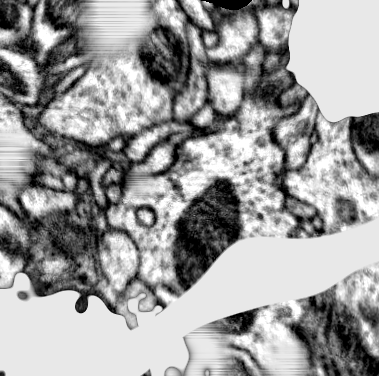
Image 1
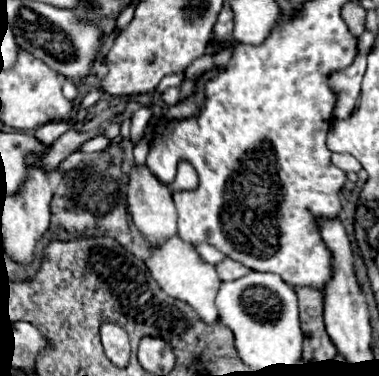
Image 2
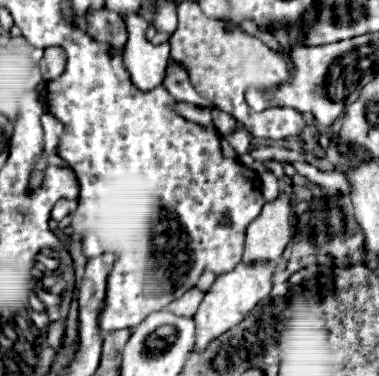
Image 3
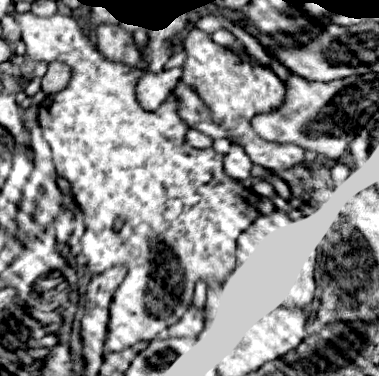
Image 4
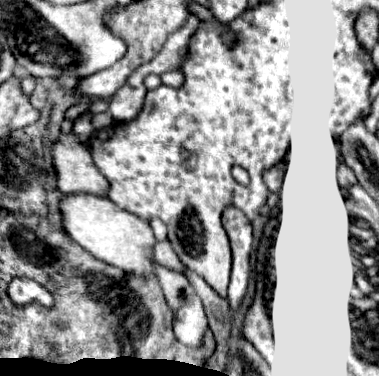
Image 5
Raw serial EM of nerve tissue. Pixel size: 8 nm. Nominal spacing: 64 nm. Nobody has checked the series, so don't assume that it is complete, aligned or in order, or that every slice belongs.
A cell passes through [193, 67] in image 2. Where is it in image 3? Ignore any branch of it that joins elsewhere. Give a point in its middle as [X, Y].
[176, 82]

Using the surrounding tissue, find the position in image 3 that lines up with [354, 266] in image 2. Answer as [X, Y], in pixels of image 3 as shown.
[69, 317]

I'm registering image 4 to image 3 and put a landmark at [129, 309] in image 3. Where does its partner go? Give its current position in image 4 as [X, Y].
[125, 332]

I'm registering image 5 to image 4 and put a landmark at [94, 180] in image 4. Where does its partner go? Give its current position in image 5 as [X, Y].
[271, 136]

